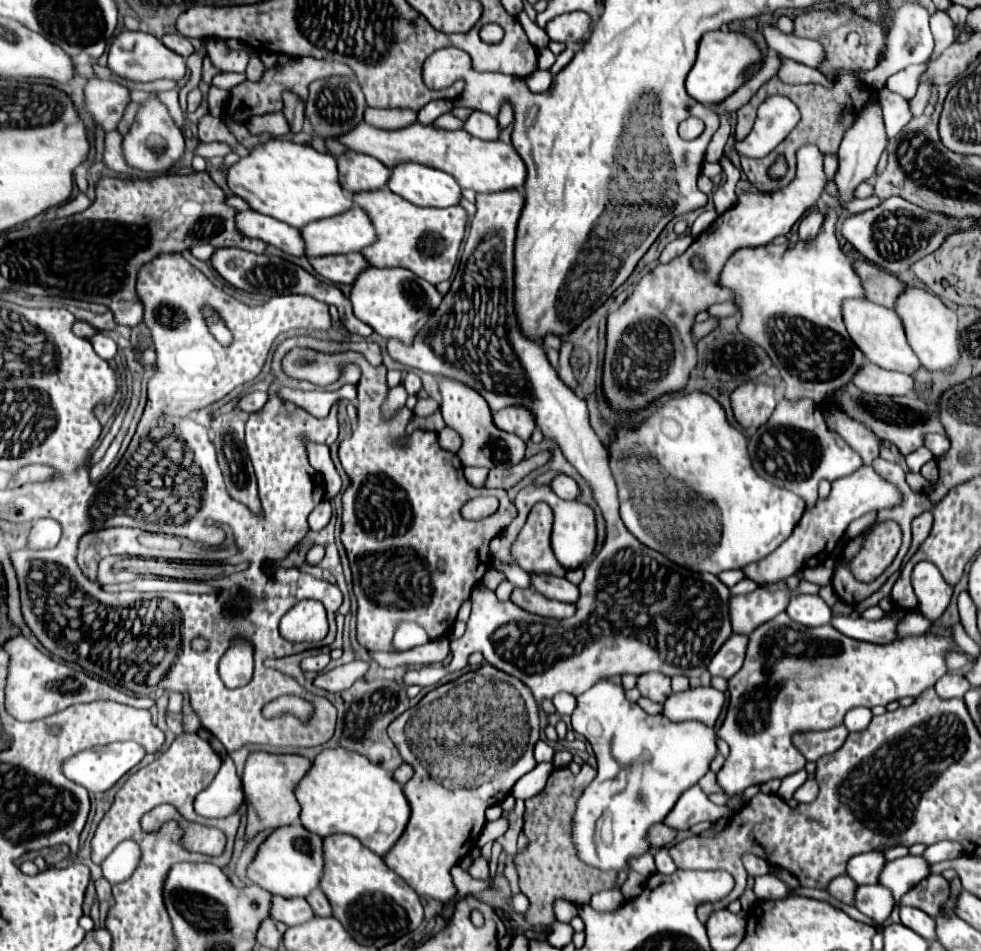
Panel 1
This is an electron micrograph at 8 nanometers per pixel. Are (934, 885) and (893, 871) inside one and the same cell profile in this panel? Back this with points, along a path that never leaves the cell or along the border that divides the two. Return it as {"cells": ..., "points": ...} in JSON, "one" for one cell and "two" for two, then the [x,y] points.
{"cells":"two","points":[[901,905],[902,896],[905,896],[918,882],[931,875]]}

